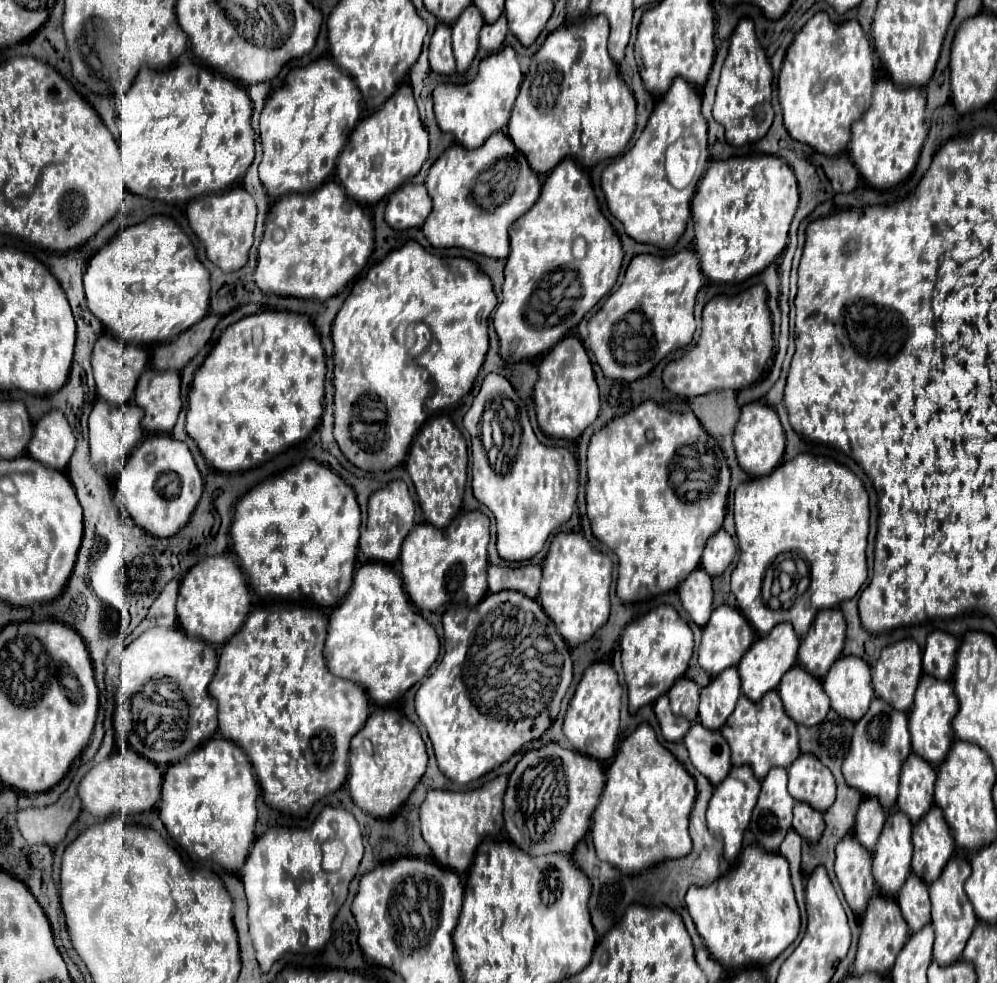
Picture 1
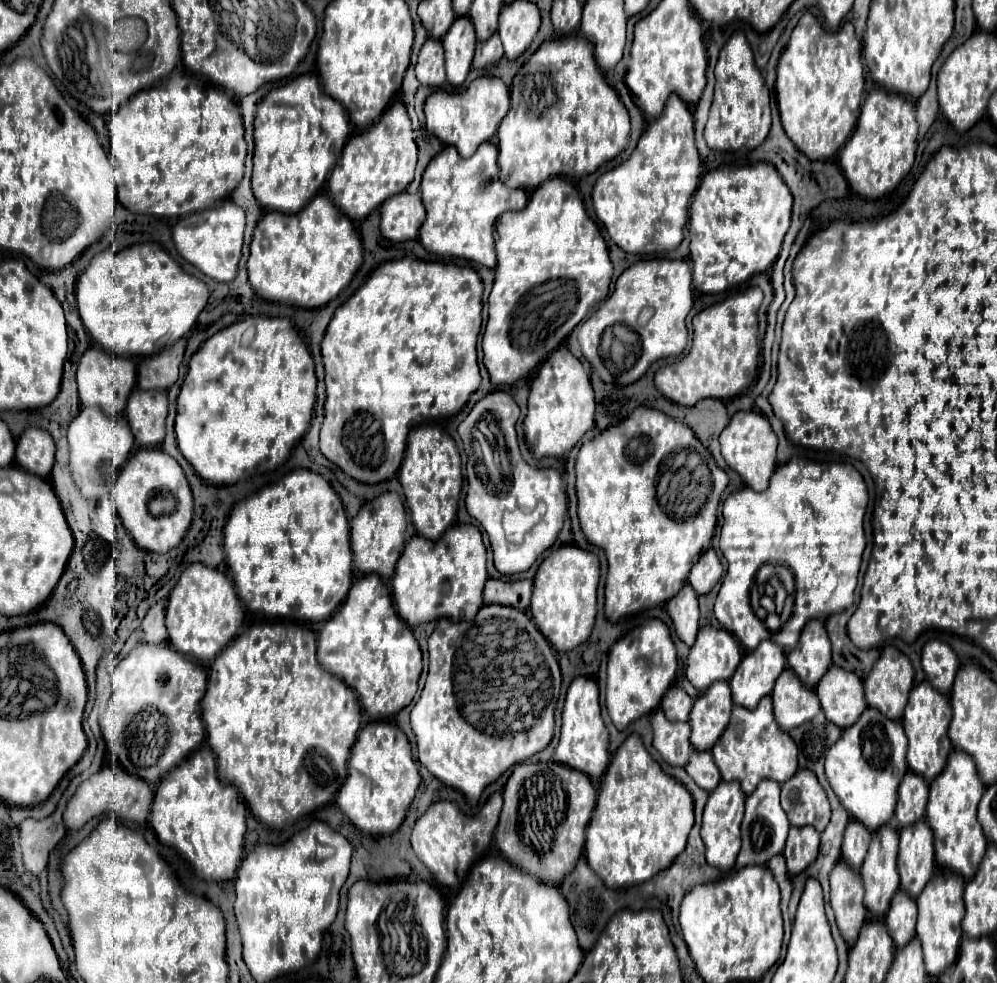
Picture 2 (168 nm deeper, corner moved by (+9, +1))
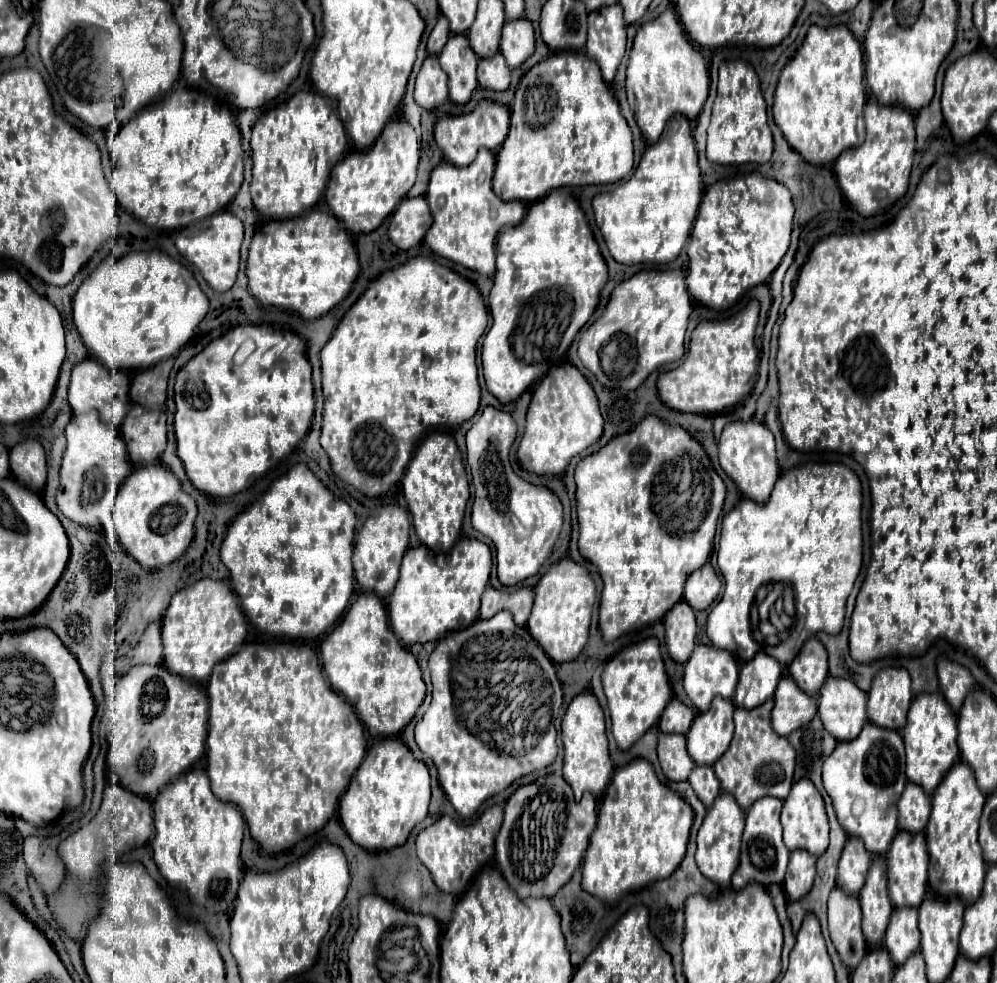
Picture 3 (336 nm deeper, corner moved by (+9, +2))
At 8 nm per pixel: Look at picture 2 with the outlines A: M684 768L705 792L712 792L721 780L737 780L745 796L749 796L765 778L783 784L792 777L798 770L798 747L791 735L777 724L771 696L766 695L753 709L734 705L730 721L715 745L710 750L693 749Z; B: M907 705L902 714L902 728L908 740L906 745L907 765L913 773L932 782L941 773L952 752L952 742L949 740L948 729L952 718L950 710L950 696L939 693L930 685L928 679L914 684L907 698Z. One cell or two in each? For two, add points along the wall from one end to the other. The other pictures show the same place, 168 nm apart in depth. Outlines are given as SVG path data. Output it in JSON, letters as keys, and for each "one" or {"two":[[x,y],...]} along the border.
{"A":{"two":[[710,749],[712,759],[722,779]]},"B":"one"}

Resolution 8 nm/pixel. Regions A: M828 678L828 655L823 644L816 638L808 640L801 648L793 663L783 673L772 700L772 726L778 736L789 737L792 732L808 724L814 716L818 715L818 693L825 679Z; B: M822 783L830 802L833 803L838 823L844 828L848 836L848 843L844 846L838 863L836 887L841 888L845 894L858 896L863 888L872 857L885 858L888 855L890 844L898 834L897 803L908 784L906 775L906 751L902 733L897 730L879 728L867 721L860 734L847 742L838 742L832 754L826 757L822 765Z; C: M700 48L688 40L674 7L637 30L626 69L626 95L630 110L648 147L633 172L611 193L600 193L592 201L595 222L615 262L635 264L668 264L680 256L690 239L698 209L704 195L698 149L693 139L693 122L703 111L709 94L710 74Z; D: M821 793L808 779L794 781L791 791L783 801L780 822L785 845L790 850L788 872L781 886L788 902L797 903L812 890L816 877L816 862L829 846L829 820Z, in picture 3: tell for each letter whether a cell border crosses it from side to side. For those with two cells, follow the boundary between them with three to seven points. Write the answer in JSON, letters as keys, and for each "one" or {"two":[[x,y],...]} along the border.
{"A":{"two":[[785,673],[802,691],[816,698]]},"B":{"two":[[849,838],[858,838],[862,846],[872,856]]},"C":{"two":[[692,122],[681,114],[675,114],[665,124],[659,138],[654,143],[648,145]]},"D":{"two":[[790,852],[803,850],[818,858]]}}

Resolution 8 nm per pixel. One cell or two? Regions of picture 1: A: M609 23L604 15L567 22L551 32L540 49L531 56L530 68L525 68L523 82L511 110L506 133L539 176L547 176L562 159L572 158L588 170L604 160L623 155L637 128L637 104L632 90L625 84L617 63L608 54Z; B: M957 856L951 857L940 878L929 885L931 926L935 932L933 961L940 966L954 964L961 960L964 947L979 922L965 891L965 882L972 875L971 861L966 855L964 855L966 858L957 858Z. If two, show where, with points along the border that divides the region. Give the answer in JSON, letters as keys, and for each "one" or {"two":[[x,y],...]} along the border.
{"A":"one","B":"one"}

